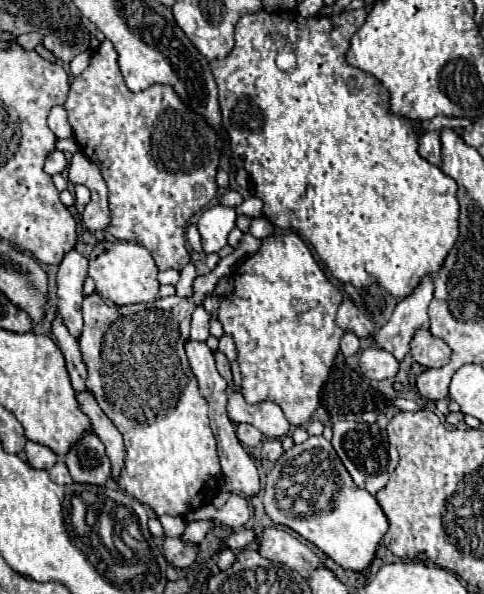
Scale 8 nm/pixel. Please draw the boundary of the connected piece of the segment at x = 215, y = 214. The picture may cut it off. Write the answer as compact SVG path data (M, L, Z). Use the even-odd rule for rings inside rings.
M222 204L206 208L198 218L198 232L202 236L202 248L206 254L218 252L228 244L228 234L236 226L236 208Z

